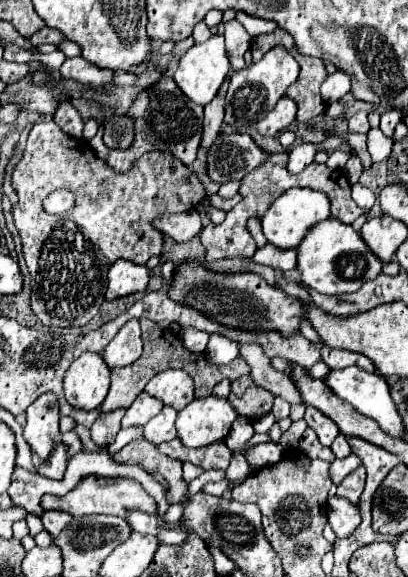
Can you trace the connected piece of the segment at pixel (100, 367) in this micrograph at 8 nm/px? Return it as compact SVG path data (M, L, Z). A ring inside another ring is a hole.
M84 353L64 375L64 397L76 409L92 411L100 407L108 389L110 369L98 353Z

